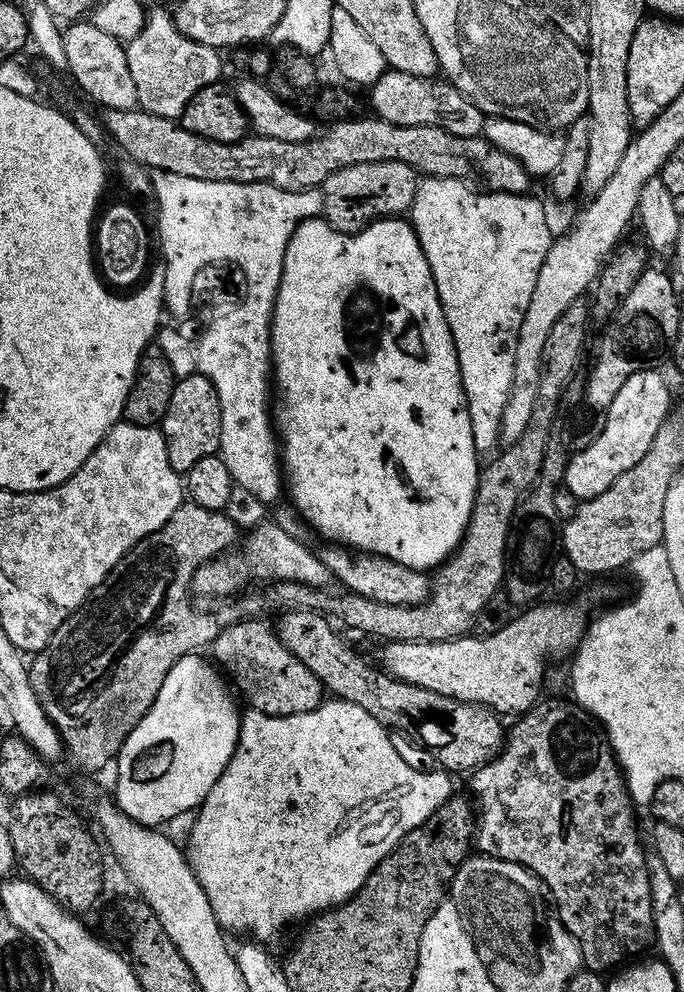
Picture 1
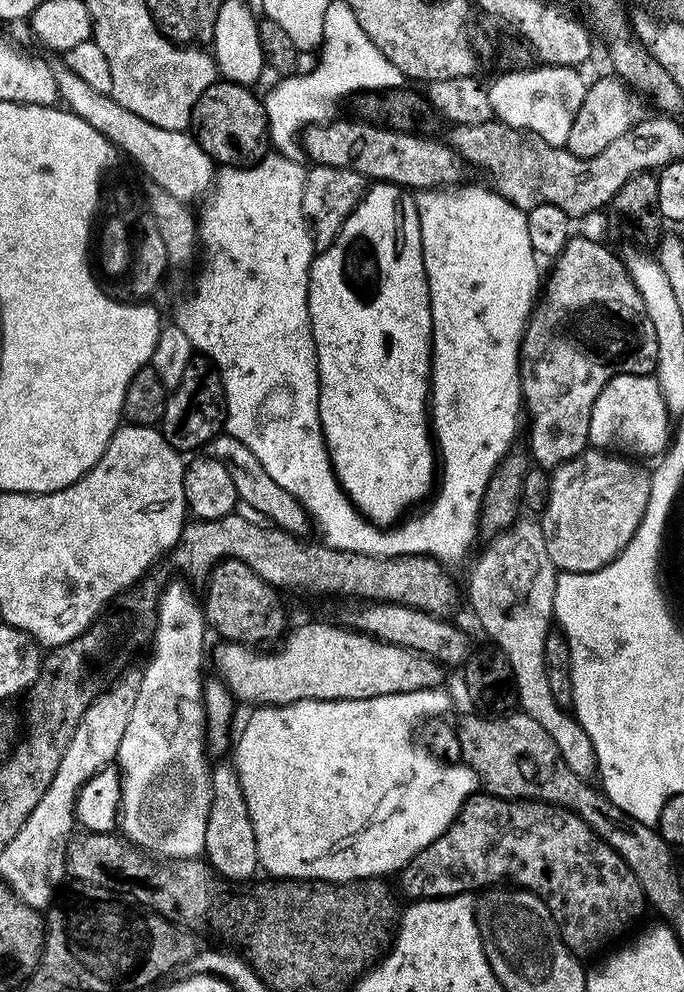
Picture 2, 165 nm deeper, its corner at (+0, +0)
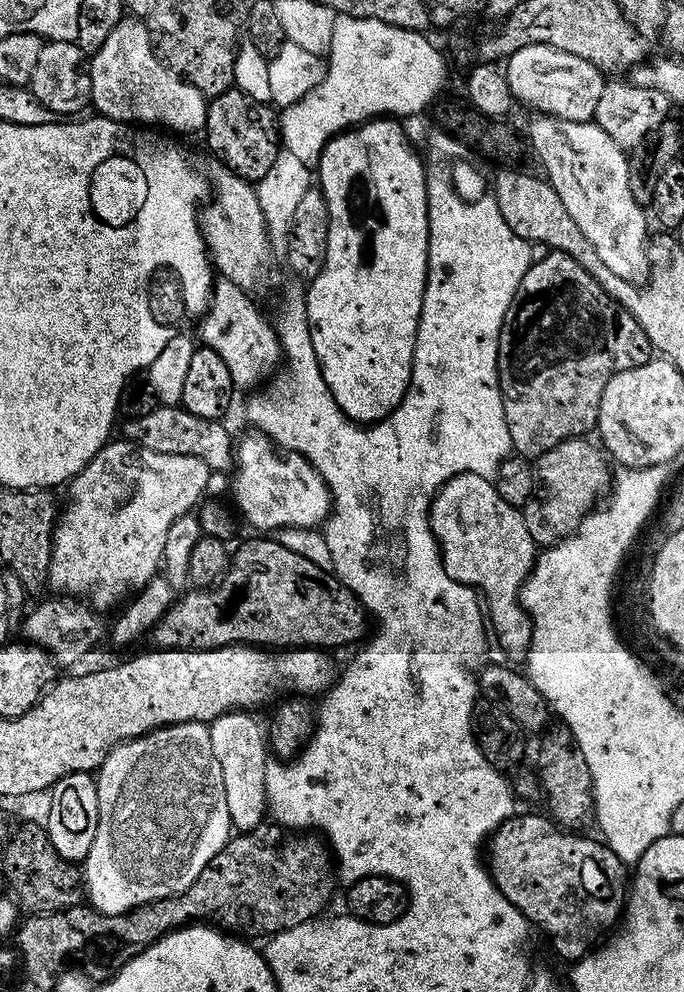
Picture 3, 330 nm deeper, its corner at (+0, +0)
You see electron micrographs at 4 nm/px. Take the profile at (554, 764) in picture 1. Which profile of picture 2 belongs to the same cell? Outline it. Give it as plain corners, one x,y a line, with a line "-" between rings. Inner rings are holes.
487,794
472,795
452,825
400,869
398,879
399,895
403,899
405,896
408,902
447,900
450,896
476,894
493,886
515,886
532,892
542,898
564,944
577,958
599,957
605,950
611,949
611,944
623,932
630,931
632,923
646,911
642,886
622,857
598,834
594,834
582,818
554,804
541,804
538,800
503,800

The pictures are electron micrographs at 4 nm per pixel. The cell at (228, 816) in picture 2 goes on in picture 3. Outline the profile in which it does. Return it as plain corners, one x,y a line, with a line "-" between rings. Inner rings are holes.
244,710
227,712
208,724
210,746
214,749
214,758
222,766
222,786
226,786
226,806
230,810
230,822
237,833
249,832
259,824
265,823
268,812
268,795
266,794
266,766
270,762
270,744
266,739
265,729
255,720
255,715

